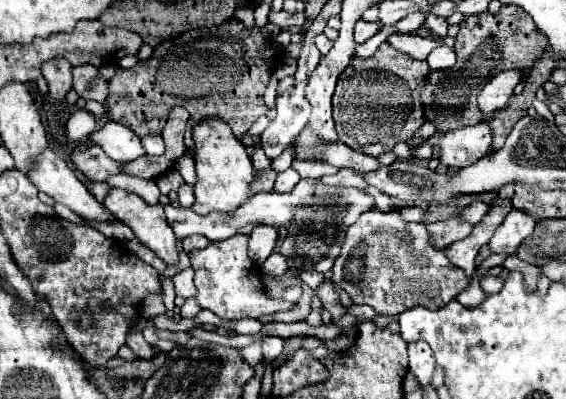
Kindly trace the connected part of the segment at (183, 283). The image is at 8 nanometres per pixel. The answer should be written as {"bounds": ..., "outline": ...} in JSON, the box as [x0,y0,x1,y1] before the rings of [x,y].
{"bounds":[172,267,197,299],"outline":[[[191,267],[180,271],[178,274],[172,277],[174,290],[177,296],[187,299],[197,295],[197,289],[193,278],[194,270]]]}

